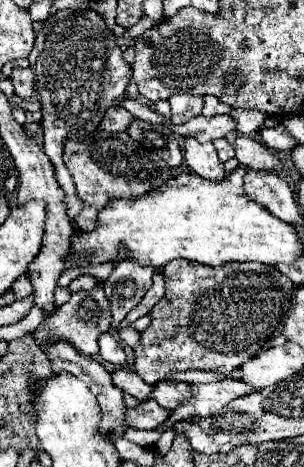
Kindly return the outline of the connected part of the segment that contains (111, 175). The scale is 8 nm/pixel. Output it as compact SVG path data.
M98 131L84 141L66 141L64 163L76 183L80 199L84 201L84 209L76 219L82 231L94 231L98 211L102 211L112 199L144 197L172 179L172 169L166 165L166 161L144 149L128 133Z

